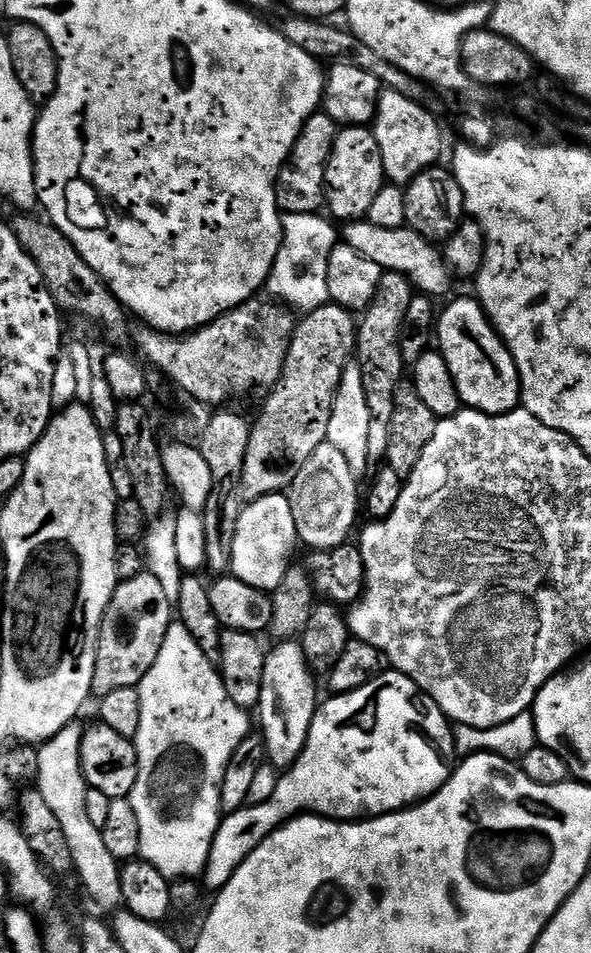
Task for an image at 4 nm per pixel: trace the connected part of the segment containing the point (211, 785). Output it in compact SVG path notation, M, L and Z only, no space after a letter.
M183 626L166 630L162 650L154 658L154 666L139 684L142 702L142 722L134 737L138 754L138 782L131 794L134 814L138 817L140 834L139 859L154 866L169 878L196 878L201 875L210 858L210 846L222 819L220 787L230 766L234 750L250 735L249 713L238 707L226 694L217 665L198 646L198 642Z

